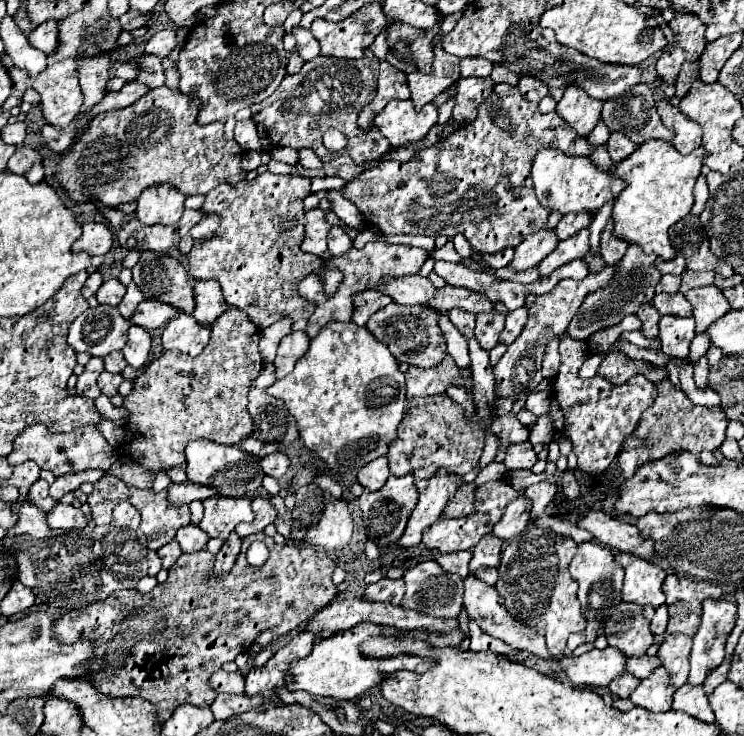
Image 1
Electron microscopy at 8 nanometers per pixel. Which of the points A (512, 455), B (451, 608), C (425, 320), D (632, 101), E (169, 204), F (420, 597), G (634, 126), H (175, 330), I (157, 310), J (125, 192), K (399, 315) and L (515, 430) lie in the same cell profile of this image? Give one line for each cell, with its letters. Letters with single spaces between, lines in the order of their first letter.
A
B F
C K
D G
E
H
I
J
L

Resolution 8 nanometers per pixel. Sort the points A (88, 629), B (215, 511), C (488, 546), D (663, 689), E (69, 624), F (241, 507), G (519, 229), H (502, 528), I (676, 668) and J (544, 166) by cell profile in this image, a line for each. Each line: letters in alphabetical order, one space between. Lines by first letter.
A E
B F
C
D
G
H
I
J

